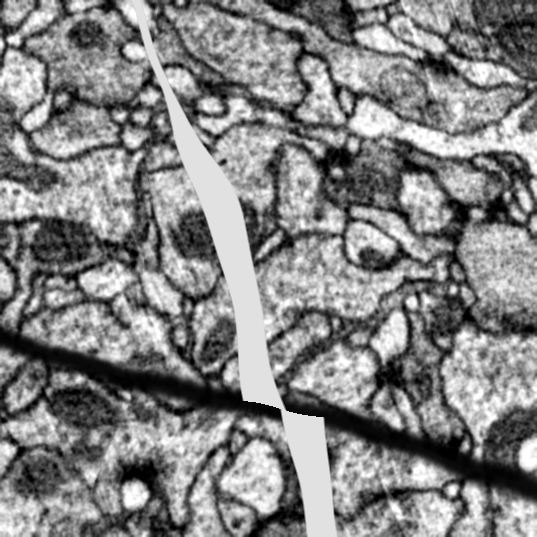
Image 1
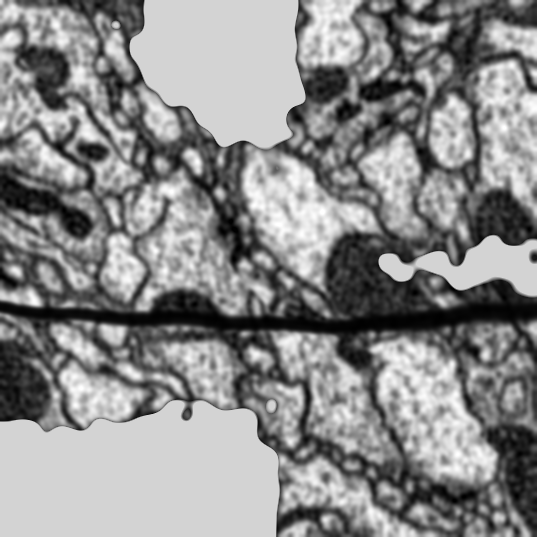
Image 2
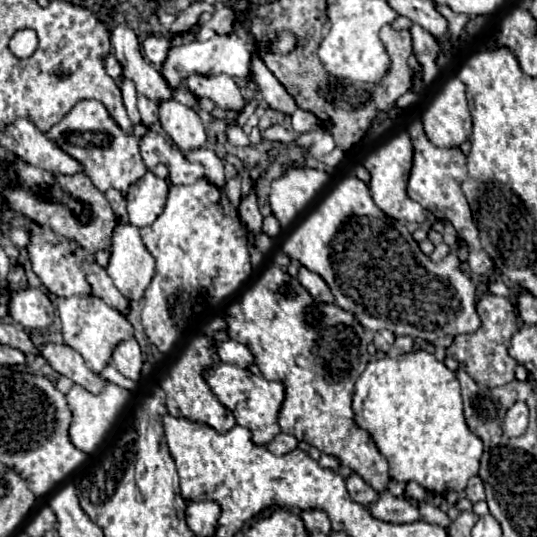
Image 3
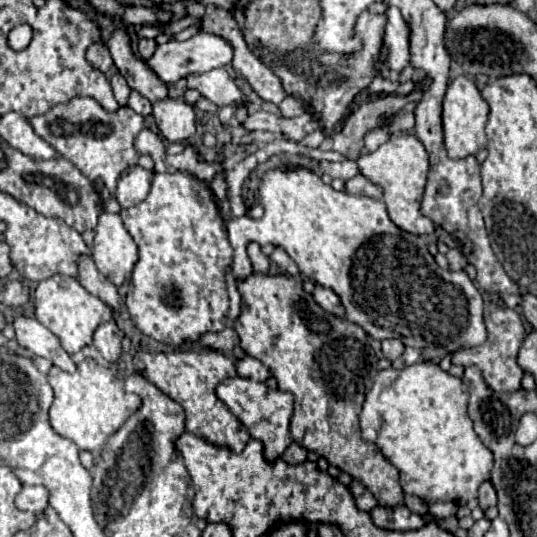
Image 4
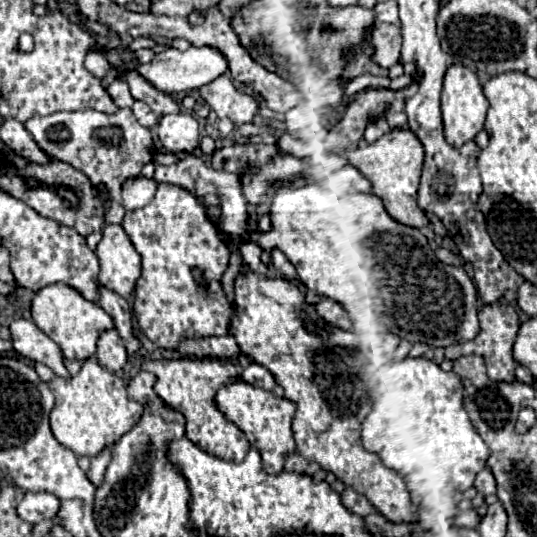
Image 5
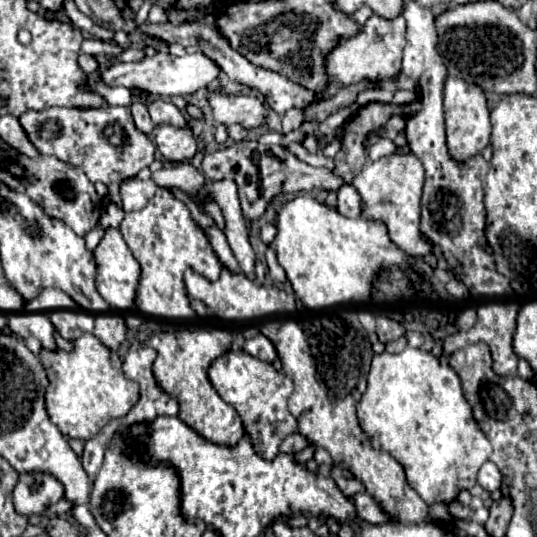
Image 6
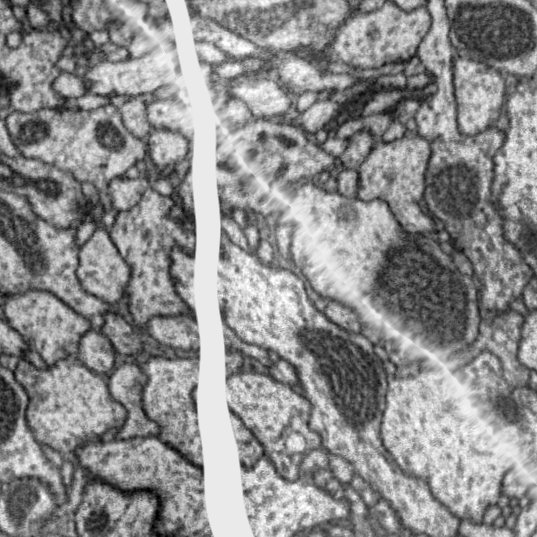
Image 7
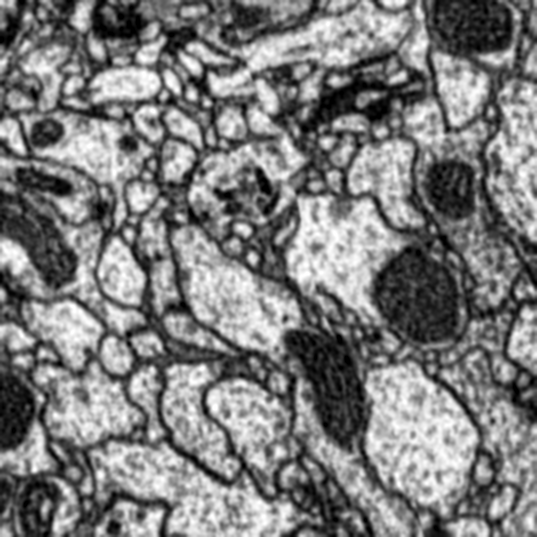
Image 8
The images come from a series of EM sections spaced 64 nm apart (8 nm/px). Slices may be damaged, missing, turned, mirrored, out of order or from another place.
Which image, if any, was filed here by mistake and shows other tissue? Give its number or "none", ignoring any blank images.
1

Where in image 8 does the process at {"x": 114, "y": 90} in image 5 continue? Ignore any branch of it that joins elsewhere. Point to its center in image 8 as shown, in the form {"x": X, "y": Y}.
{"x": 75, "y": 86}

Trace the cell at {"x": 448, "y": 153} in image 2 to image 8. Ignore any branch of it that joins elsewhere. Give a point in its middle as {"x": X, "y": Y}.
{"x": 463, "y": 88}

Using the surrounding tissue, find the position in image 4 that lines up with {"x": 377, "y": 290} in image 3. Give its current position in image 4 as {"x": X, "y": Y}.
{"x": 387, "y": 300}

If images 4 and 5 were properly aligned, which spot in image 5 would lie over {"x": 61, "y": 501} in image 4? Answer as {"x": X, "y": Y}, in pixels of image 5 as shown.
{"x": 64, "y": 509}

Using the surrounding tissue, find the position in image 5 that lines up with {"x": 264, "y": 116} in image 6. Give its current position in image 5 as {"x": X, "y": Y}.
{"x": 267, "y": 114}

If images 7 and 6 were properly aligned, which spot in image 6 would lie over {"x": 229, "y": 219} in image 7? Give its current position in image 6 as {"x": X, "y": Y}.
{"x": 215, "y": 229}

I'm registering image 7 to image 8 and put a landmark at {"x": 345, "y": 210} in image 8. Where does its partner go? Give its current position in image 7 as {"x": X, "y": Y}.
{"x": 351, "y": 215}

